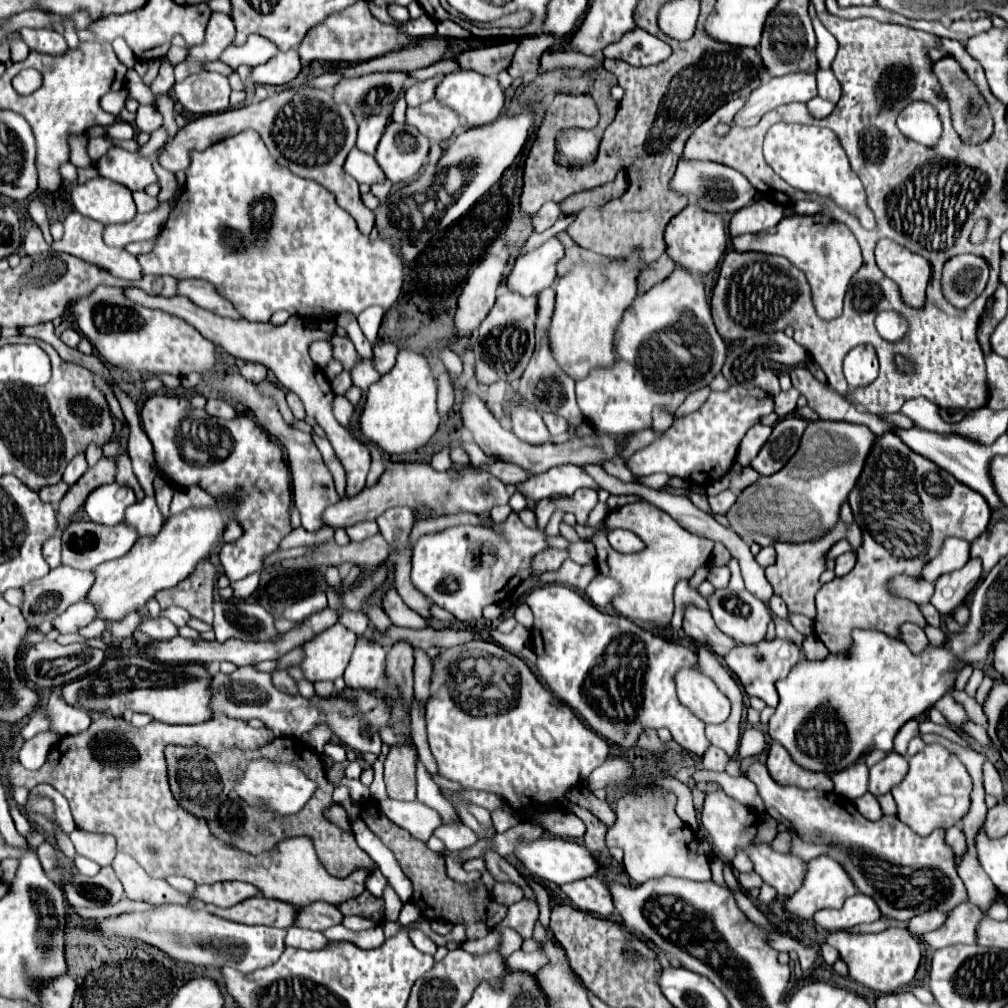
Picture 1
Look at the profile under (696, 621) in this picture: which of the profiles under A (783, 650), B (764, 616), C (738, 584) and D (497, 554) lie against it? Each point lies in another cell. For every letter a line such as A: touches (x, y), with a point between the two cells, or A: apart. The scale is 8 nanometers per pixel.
A: touches (730, 650)
B: touches (721, 630)
C: apart
D: apart

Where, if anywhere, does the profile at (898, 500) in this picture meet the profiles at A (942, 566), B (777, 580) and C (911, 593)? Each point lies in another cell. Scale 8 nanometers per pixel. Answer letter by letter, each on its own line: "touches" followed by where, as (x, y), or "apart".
A: touches (941, 548)
B: touches (814, 602)
C: touches (900, 595)

